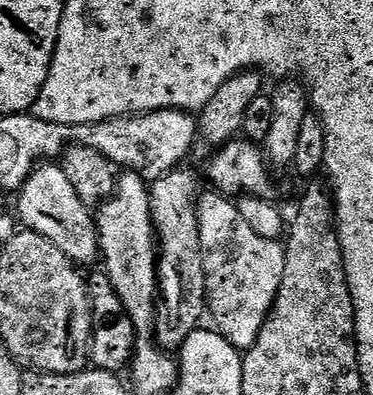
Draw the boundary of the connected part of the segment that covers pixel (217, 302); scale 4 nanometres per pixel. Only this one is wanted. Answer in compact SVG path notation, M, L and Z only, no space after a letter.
M218 191L209 192L203 192L198 201L200 247L206 272L208 313L211 318L214 316L213 328L221 333L224 339L228 339L232 347L245 351L254 346L268 315L274 310L274 300L280 291L280 283L284 279L286 250L281 240L266 239L248 227L247 220L229 196Z

